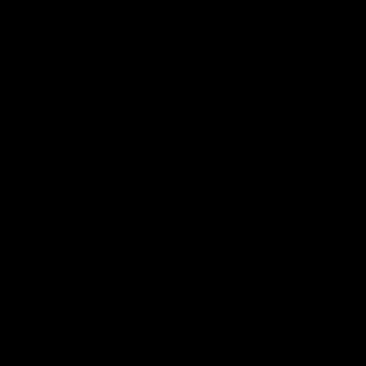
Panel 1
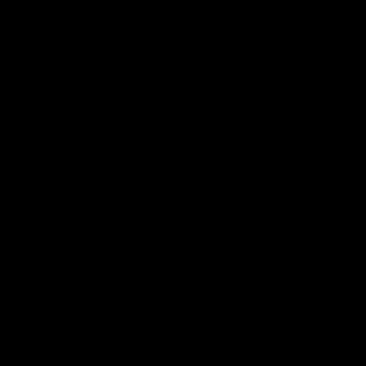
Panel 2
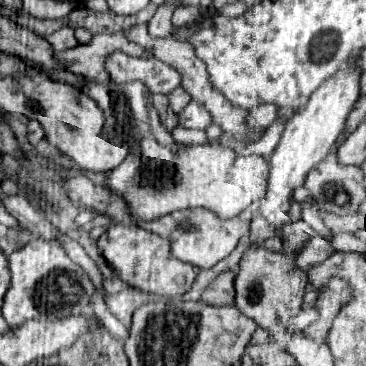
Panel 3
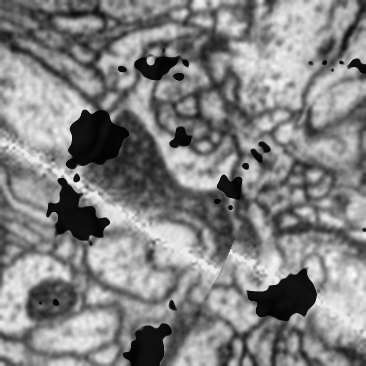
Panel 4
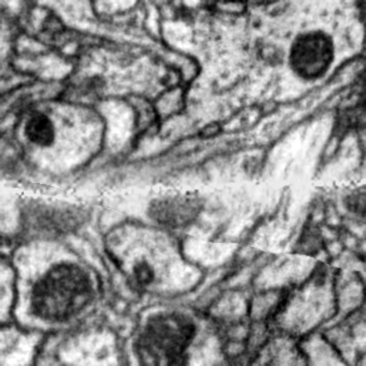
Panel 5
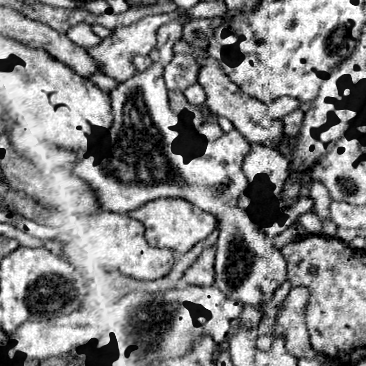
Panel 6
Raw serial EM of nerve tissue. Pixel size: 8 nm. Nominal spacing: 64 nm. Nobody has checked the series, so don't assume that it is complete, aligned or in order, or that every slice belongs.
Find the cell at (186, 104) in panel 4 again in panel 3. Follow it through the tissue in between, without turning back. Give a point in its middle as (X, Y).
(179, 100)

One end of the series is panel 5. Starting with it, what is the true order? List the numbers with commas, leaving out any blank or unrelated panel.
5, 3, 6, 4

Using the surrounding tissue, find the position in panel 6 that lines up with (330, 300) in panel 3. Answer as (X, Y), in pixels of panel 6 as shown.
(309, 286)

